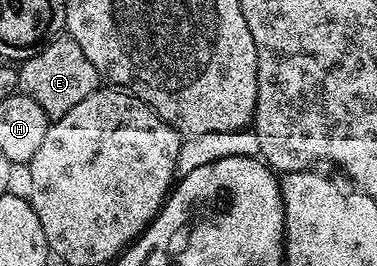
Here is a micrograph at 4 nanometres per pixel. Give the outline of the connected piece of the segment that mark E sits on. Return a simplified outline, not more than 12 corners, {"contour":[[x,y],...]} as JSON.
{"contour":[[61,33],[18,67],[20,91],[61,119],[102,83]]}

